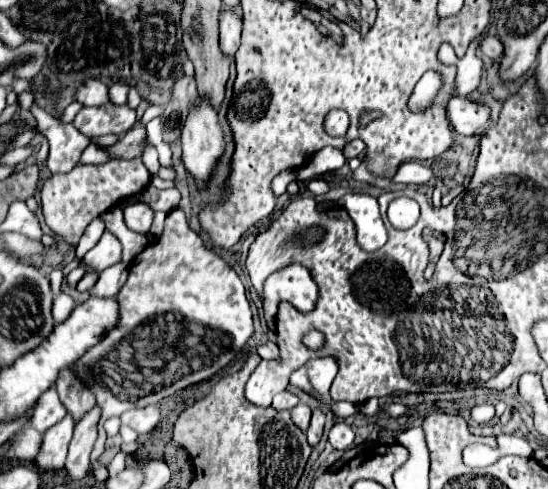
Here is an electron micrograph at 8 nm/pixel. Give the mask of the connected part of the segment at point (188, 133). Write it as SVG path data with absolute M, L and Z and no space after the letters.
M199 93L191 103L191 111L181 127L181 145L183 145L183 163L187 171L195 177L197 185L203 185L209 179L215 161L223 153L223 131L217 121L217 111L211 105L211 99L207 95Z

